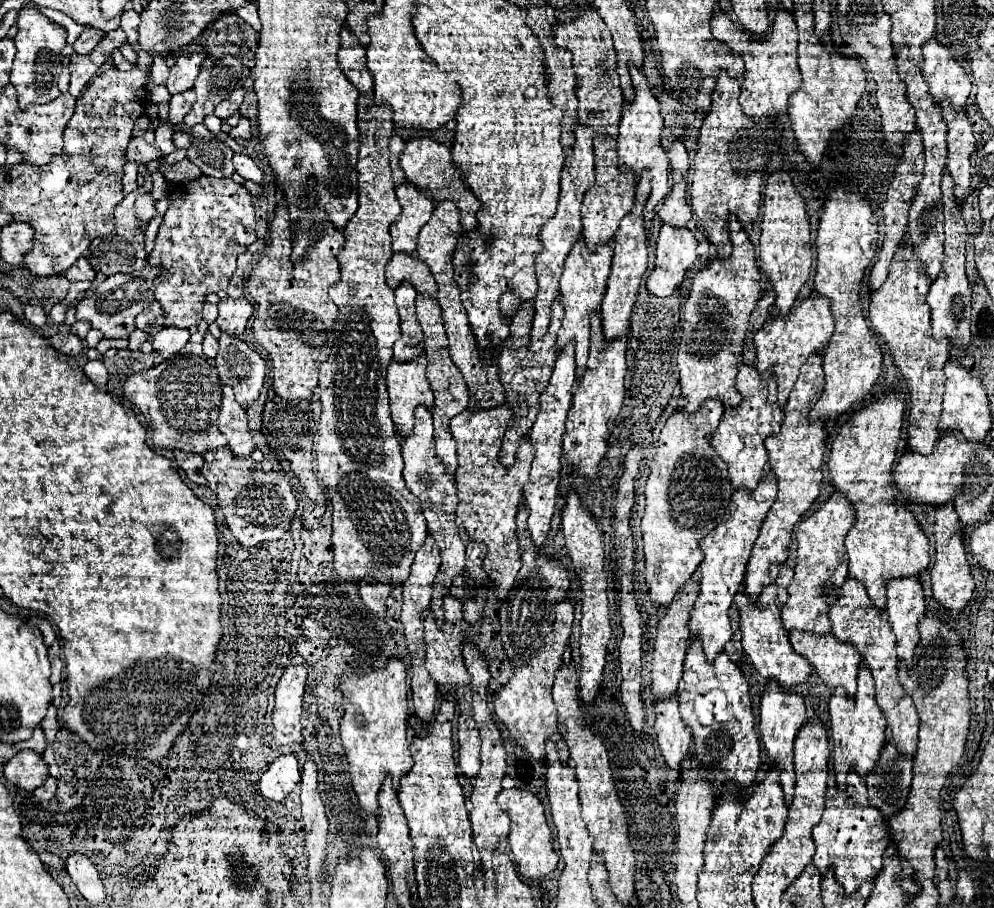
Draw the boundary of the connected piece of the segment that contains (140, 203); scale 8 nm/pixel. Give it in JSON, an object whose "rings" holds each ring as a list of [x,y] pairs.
{"rings":[[[141,193],[141,195],[137,195],[135,215],[137,215],[137,219],[143,221],[143,223],[149,223],[149,219],[155,215],[155,199],[153,199],[151,193]]]}

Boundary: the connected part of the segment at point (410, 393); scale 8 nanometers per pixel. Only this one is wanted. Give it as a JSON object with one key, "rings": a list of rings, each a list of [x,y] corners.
{"rings":[[[425,355],[413,361],[391,361],[387,371],[387,391],[391,403],[391,419],[401,439],[407,439],[413,431],[413,413],[417,407],[433,407],[433,391],[425,377]]]}

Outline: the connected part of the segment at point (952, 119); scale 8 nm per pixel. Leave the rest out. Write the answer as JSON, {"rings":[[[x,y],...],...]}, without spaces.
{"rings":[[[943,103],[941,109],[943,109],[943,119],[947,123],[947,149],[949,149],[947,169],[955,183],[955,199],[961,205],[969,195],[971,187],[969,157],[975,151],[975,135],[963,111],[957,113],[947,103]]]}

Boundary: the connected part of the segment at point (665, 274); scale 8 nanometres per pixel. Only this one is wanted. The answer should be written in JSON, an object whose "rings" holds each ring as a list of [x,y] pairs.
{"rings":[[[663,225],[657,249],[655,249],[655,269],[647,279],[647,289],[657,297],[667,297],[685,279],[685,273],[695,263],[697,241],[687,227]]]}

